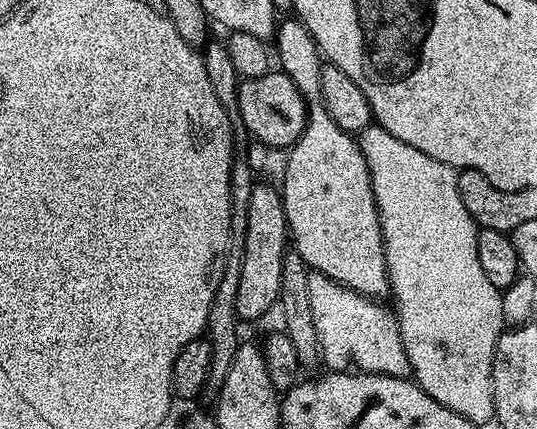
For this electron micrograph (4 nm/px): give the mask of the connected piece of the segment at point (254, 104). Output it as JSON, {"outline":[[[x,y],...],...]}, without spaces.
{"outline":[[[271,70],[259,78],[242,79],[237,85],[237,101],[239,102],[239,118],[243,118],[243,126],[250,137],[269,150],[288,150],[305,132],[305,123],[309,120],[309,110],[305,95],[291,82],[286,72]]]}

